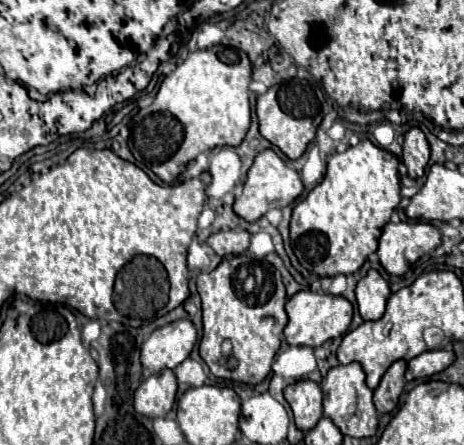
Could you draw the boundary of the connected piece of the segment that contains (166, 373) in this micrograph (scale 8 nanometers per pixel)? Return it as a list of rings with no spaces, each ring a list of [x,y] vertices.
[[[161,370],[159,374],[153,374],[141,382],[141,386],[133,394],[133,406],[147,418],[167,416],[167,412],[175,404],[175,394],[175,374],[171,370]]]

